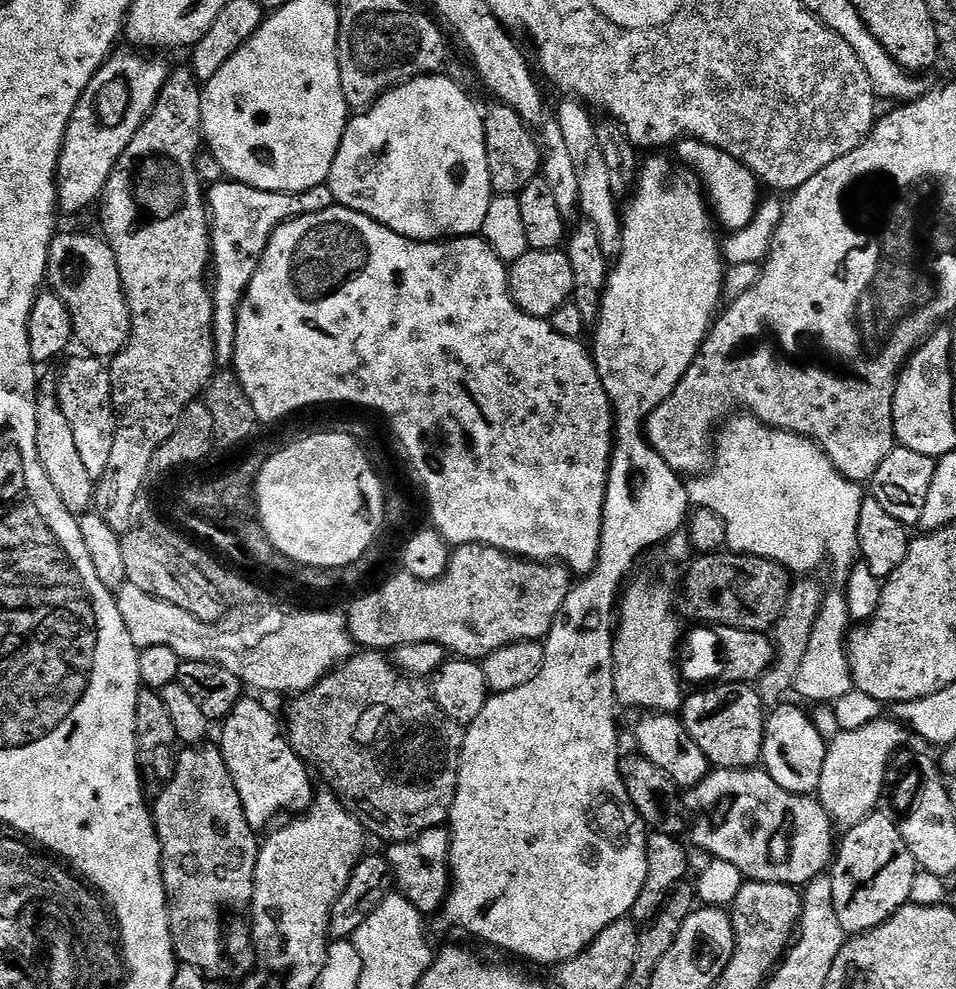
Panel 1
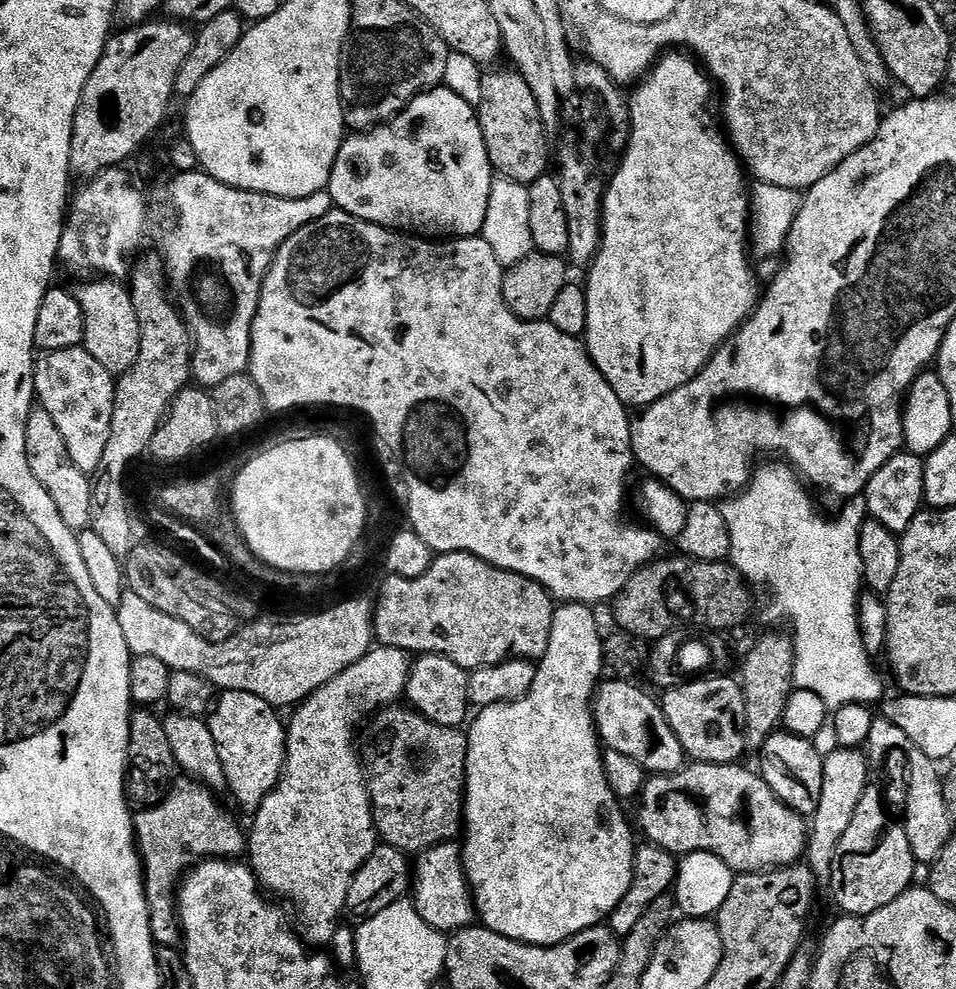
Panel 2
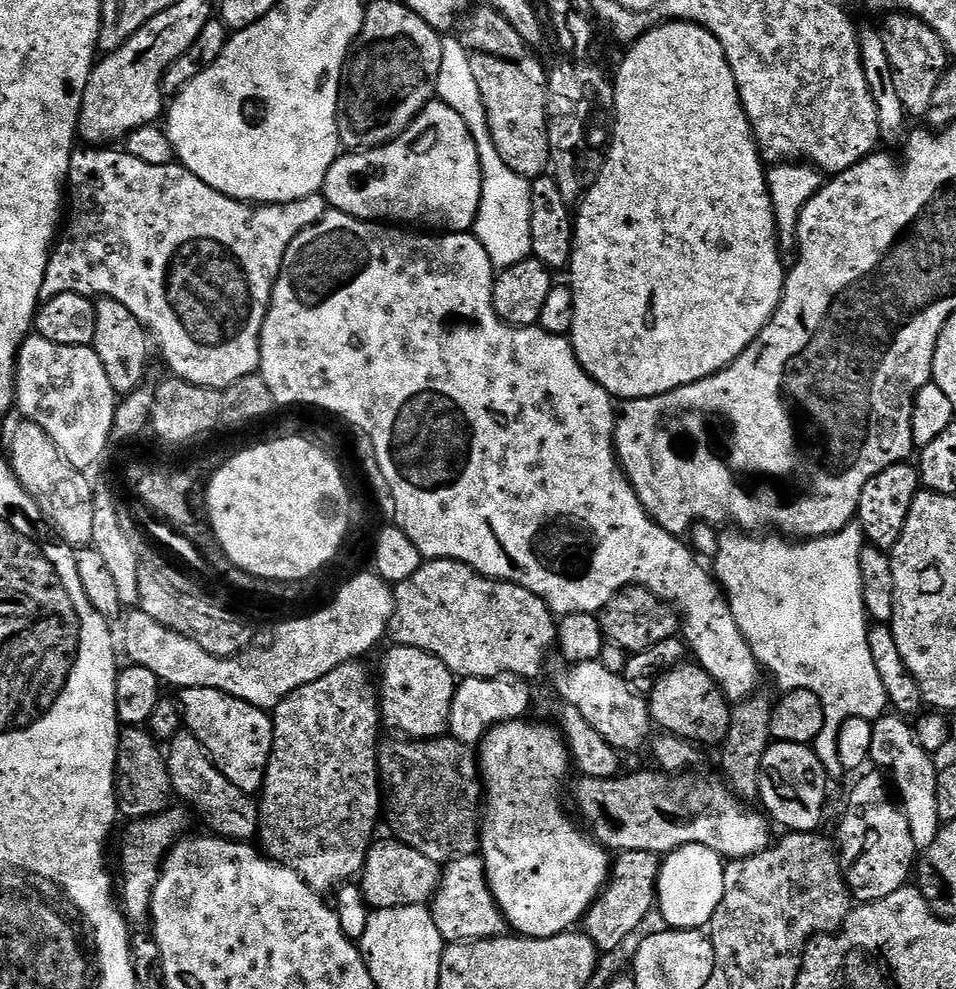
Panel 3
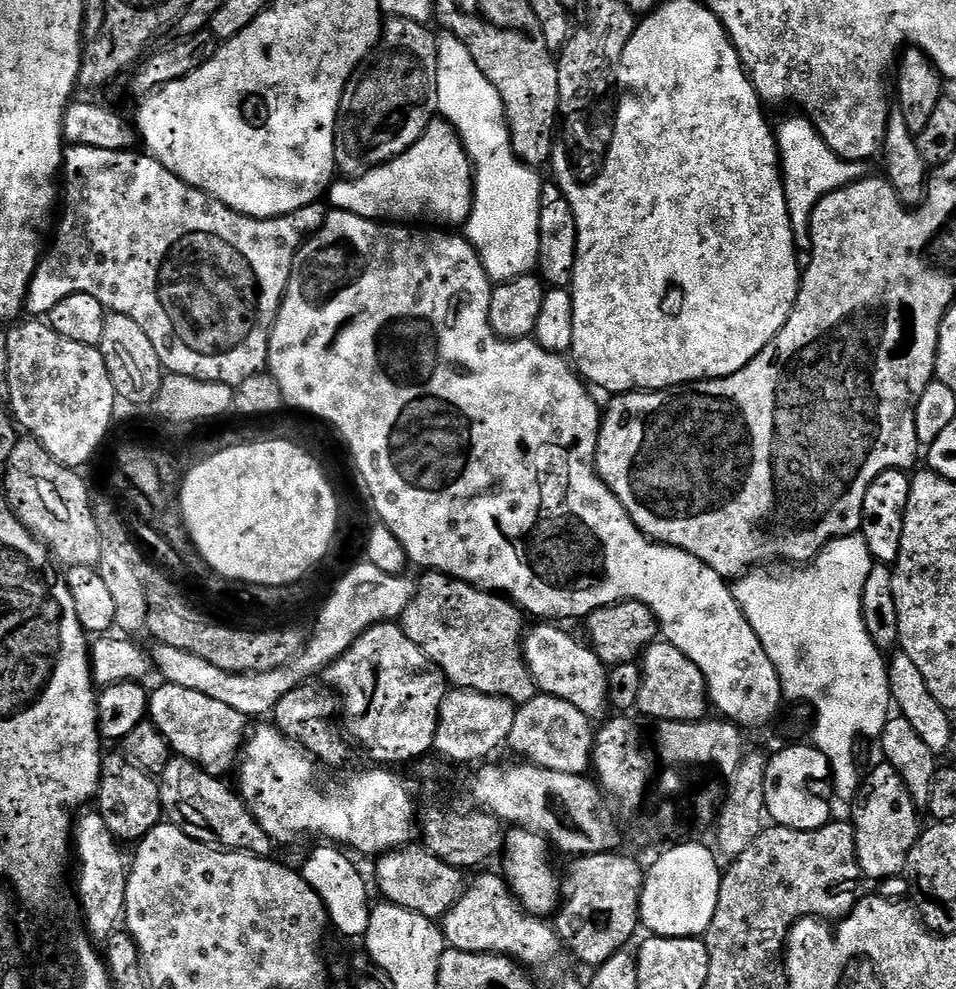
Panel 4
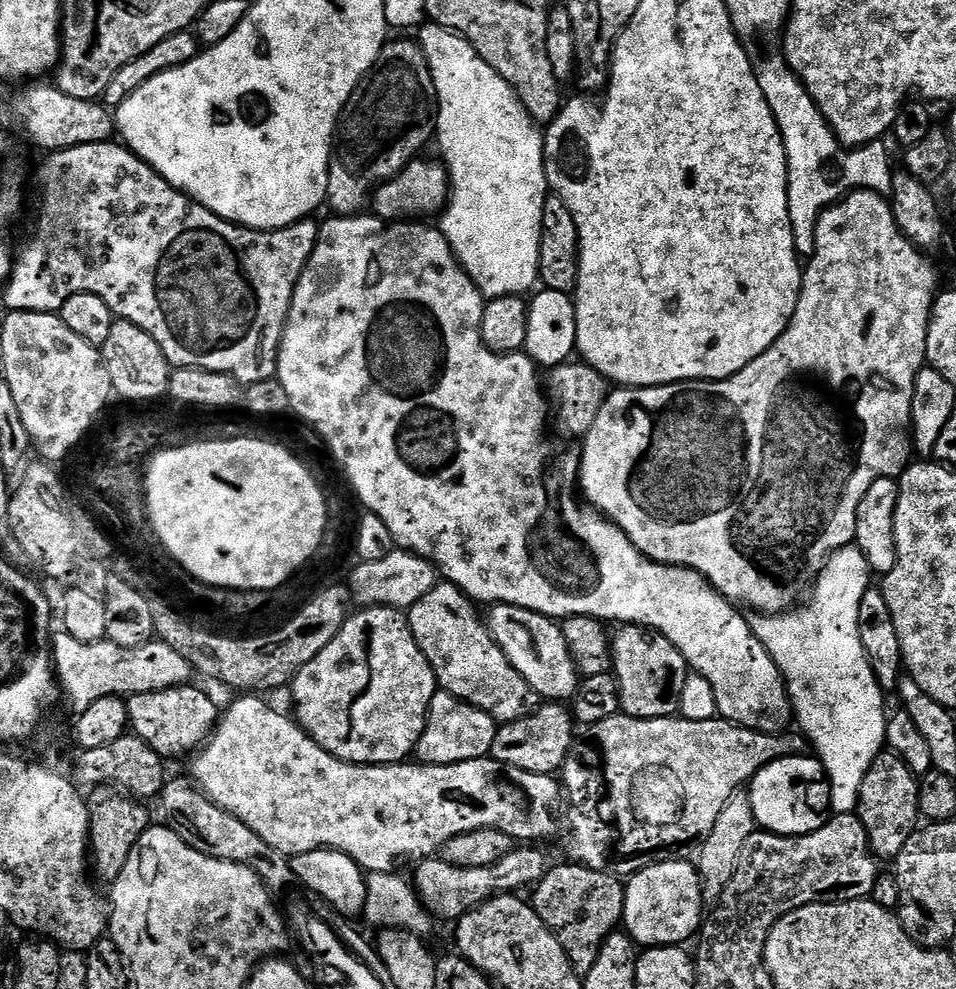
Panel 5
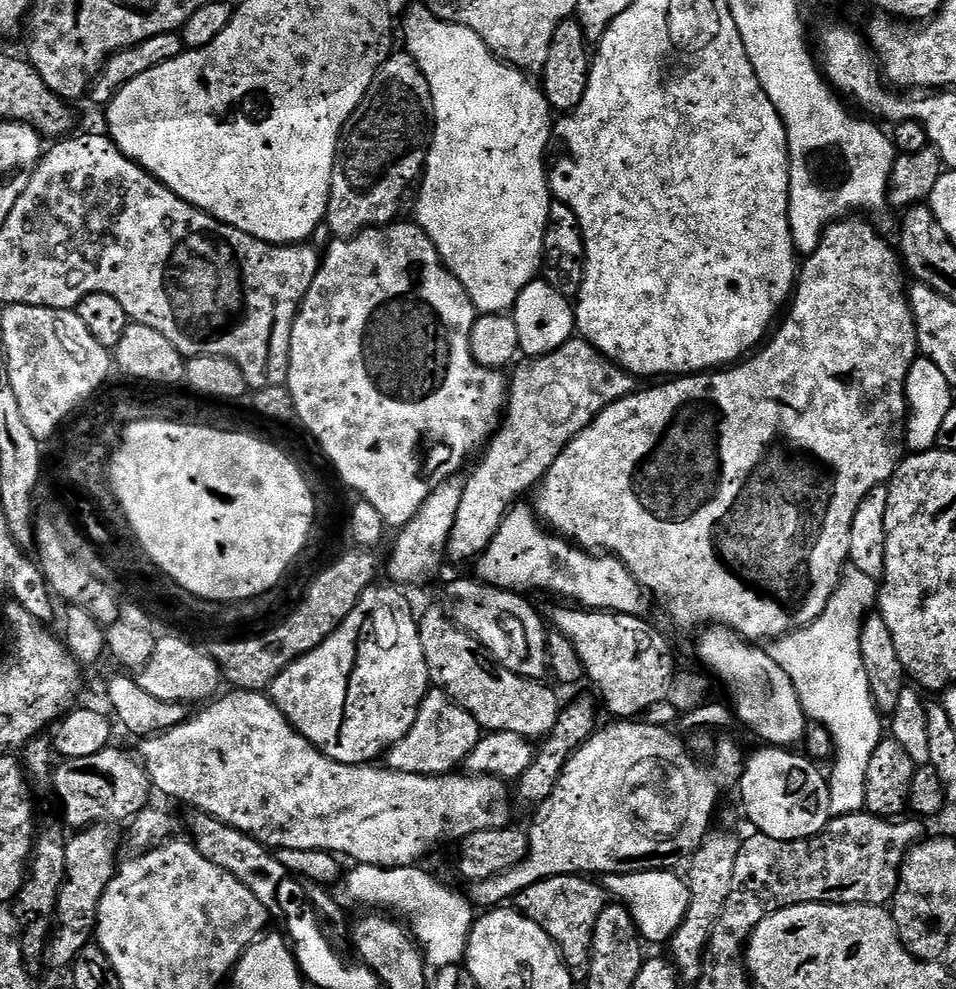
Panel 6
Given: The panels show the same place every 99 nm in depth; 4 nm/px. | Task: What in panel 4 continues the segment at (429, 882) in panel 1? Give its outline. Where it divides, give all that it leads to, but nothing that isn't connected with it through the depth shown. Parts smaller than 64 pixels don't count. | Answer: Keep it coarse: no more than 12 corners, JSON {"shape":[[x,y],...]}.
{"shape":[[503,875],[471,877],[442,918],[448,948],[544,968],[562,953]]}

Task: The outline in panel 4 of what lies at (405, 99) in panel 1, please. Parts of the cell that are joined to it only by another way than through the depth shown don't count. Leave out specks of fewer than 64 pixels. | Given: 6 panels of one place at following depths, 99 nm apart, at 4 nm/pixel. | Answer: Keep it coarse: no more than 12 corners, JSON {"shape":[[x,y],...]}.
{"shape":[[447,120],[410,150],[337,179],[335,211],[401,226],[463,225],[472,162]]}

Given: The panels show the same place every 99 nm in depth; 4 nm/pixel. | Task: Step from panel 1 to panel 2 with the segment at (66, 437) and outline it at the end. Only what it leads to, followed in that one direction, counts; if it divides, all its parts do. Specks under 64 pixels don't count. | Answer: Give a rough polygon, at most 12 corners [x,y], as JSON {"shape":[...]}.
{"shape":[[39,406],[26,458],[73,530],[92,522],[92,480]]}

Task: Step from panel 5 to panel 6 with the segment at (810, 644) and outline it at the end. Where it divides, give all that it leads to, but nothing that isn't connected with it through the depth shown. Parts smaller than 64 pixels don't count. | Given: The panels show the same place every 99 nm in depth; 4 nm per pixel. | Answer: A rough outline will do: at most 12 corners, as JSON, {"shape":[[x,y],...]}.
{"shape":[[849,567],[813,624],[768,656],[836,755],[833,816],[865,811],[886,736],[862,666],[877,581]]}

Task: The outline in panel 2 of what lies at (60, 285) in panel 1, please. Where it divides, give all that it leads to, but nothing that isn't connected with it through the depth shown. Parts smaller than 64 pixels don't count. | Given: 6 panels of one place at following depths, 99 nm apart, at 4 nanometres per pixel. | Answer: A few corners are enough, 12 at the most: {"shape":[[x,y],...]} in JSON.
{"shape":[[116,278],[74,288],[82,347],[113,374],[138,362],[138,314]]}

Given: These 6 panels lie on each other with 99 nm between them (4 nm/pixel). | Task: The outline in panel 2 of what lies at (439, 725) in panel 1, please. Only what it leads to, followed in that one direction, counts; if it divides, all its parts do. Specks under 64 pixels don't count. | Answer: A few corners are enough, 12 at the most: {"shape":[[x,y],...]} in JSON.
{"shape":[[408,706],[371,721],[379,839],[402,853],[465,827],[468,738]]}

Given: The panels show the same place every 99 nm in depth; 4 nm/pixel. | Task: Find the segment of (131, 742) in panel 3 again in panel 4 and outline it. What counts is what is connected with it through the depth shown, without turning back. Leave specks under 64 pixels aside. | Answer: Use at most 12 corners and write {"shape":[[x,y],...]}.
{"shape":[[103,757],[98,813],[117,841],[162,823],[155,775]]}

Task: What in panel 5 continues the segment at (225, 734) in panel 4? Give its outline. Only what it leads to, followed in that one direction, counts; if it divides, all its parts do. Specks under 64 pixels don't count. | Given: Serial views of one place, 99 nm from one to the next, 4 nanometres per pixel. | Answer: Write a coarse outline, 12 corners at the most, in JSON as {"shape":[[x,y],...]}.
{"shape":[[181,686],[127,697],[131,731],[160,757],[199,749],[218,708]]}

